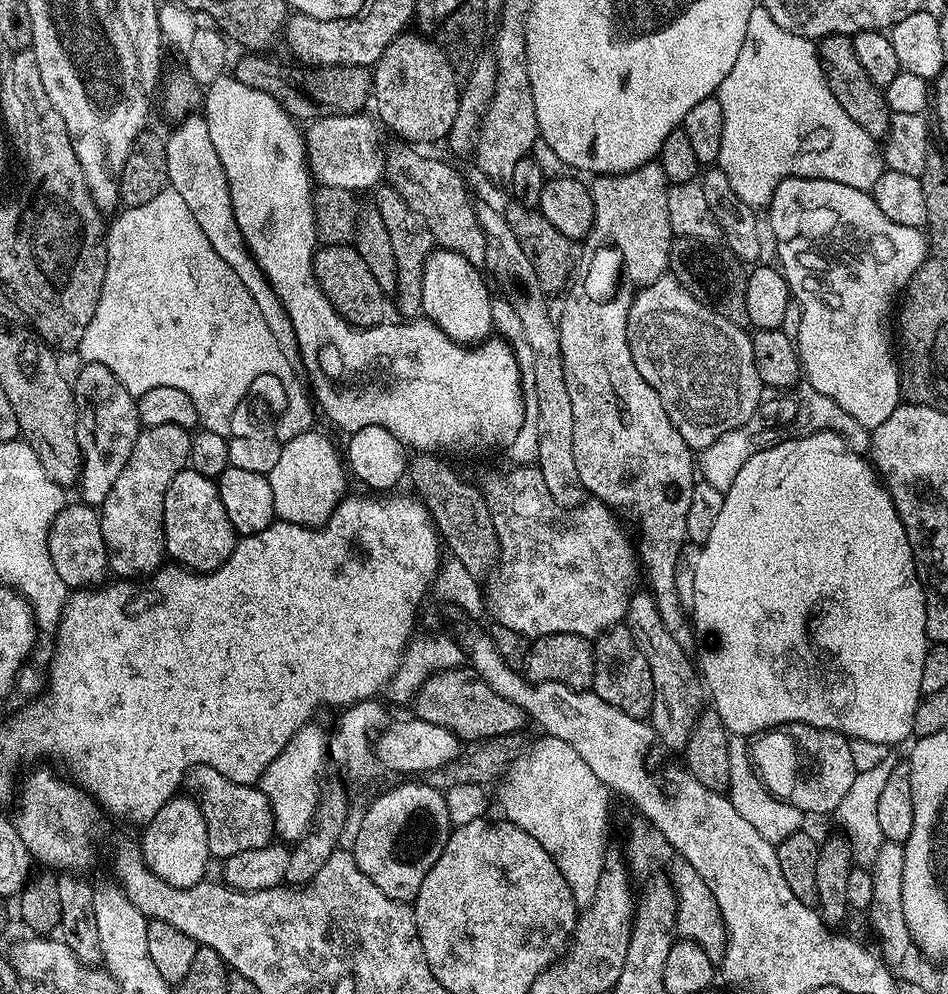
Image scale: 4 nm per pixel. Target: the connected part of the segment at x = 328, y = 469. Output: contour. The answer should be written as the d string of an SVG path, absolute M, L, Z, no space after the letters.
M317 430L298 434L298 438L283 441L278 463L266 473L274 493L274 510L286 524L301 524L304 528L319 528L332 517L333 510L346 495L344 476L346 464L331 442Z

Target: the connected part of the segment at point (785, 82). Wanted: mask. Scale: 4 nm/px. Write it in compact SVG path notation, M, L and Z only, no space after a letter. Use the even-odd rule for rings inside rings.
M757 6L750 10L750 22L746 22L746 42L742 42L742 50L738 50L738 58L740 60L734 62L730 74L726 74L724 82L718 89L718 99L724 115L722 150L718 166L726 174L726 178L730 178L730 186L733 188L734 194L738 194L738 198L742 198L742 202L746 202L746 206L757 210L767 209L768 205L772 203L774 190L788 176L802 176L805 180L821 182L837 180L840 184L854 186L863 192L872 189L874 182L878 182L878 178L886 171L881 145L878 143L877 137L866 134L866 130L862 130L862 126L858 126L858 122L854 122L854 118L850 118L850 114L846 114L846 110L842 110L842 106L838 106L834 94L830 94L824 71L820 65L820 54L813 41L782 30L782 26L778 26L778 22L774 22L774 18L770 18L770 14L762 6Z

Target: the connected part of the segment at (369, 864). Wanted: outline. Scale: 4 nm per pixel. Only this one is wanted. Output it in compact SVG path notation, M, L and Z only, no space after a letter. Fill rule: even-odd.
M425 782L400 783L404 784L382 793L365 810L350 851L358 862L358 870L362 870L386 898L412 902L418 890L422 890L422 878L426 878L430 866L438 862L454 826L446 810L443 791L431 789Z

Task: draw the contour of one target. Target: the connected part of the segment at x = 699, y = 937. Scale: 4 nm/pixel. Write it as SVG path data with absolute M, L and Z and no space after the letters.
M636 818L636 821L628 828L626 860L633 873L648 871L651 873L653 871L653 869L651 870L652 860L657 860L660 864L668 864L671 860L674 861L670 883L676 890L675 931L683 939L697 943L711 960L723 961L728 945L728 931L724 925L722 910L718 908L718 902L714 902L714 894L710 894L710 886L706 886L706 882L702 882L702 878L698 874L698 870L694 870L694 866L690 866L682 858L674 859L673 850L665 842L663 834L643 818Z

